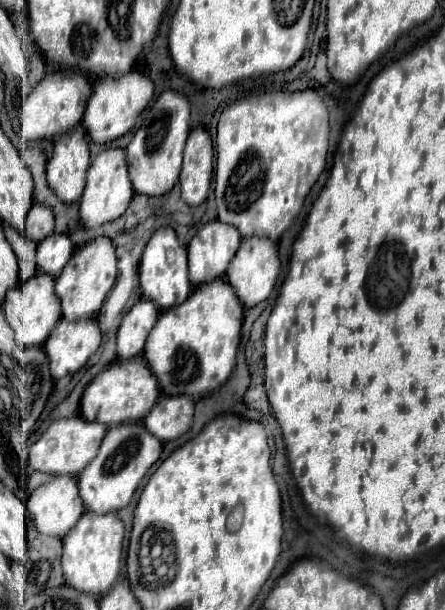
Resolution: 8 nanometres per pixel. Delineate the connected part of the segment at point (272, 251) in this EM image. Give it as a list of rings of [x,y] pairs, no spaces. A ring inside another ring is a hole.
[[[243,239],[243,247],[239,247],[239,255],[235,255],[235,259],[231,261],[231,271],[227,271],[227,281],[231,283],[231,287],[235,289],[235,293],[239,295],[245,307],[255,307],[271,295],[279,269],[281,263],[275,243],[271,243],[269,239]]]

